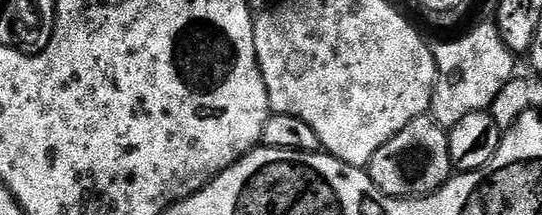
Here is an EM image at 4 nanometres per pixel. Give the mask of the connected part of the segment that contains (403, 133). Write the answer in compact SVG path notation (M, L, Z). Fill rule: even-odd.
M432 117L411 121L411 125L399 129L399 133L371 157L367 170L373 184L396 199L415 199L437 191L455 171L446 128L440 127Z

